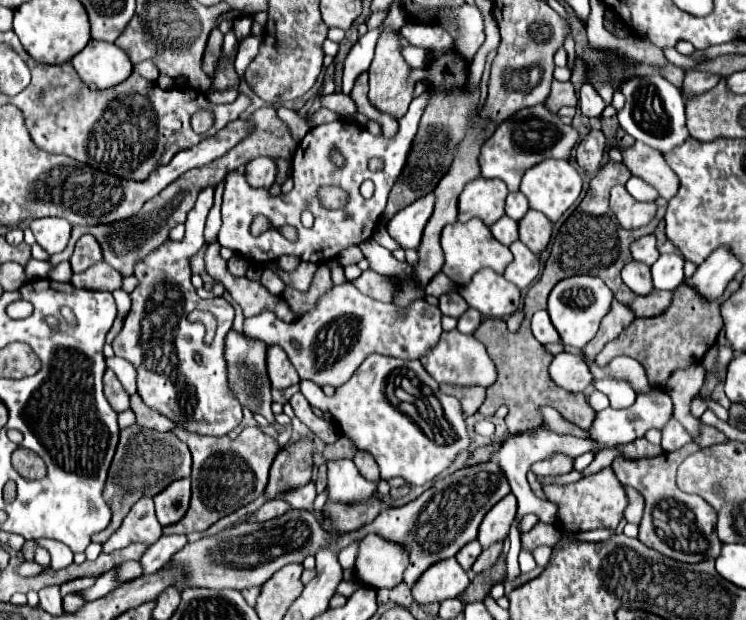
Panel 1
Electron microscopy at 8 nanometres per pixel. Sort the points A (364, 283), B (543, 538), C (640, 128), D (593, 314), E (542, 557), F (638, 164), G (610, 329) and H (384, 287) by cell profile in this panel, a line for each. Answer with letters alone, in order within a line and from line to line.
A H
B
C
D
E
F
G

